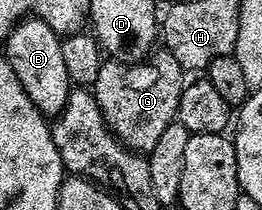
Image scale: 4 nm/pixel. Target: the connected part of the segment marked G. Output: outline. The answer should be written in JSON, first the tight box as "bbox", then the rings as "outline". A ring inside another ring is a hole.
{"bbox":[93,48,185,152],"outline":[[[165,48],[156,49],[142,62],[104,61],[93,93],[101,108],[101,116],[116,138],[130,150],[150,152],[161,132],[176,121],[181,92],[185,85],[185,71]]]}

